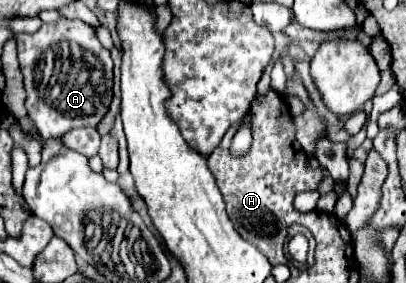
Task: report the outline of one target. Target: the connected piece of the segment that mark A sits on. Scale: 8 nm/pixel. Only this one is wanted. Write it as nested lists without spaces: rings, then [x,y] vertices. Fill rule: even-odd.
[[[60,17],[54,23],[42,23],[42,27],[36,33],[18,35],[16,41],[18,41],[20,69],[24,73],[24,87],[28,93],[26,97],[28,119],[38,127],[40,135],[44,139],[62,137],[64,133],[76,127],[98,125],[98,121],[106,115],[108,105],[112,101],[112,59],[110,53],[100,45],[94,29],[80,19]]]

